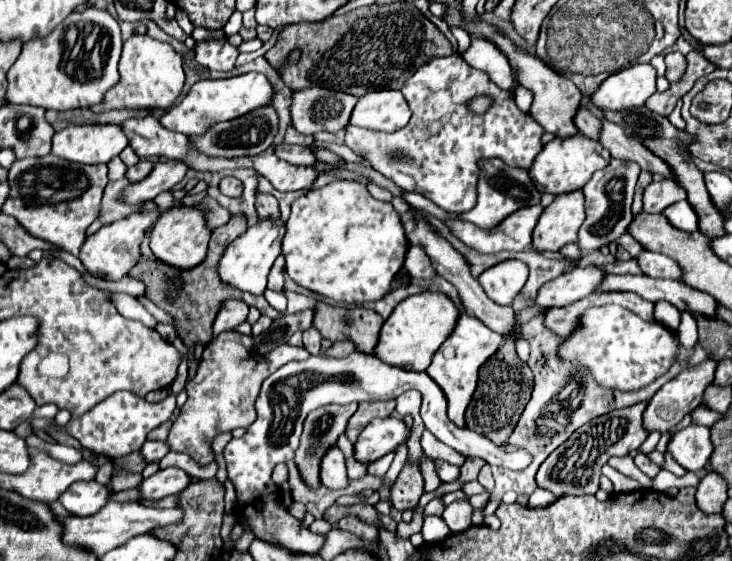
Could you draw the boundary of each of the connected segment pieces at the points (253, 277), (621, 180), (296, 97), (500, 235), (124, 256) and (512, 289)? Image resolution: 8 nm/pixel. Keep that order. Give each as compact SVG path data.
M259 221L257 225L249 227L241 237L237 237L235 241L231 241L219 261L219 281L235 287L239 291L247 291L253 295L263 295L263 291L267 289L267 275L273 267L273 261L281 255L281 239L285 235L285 227L277 221Z
M611 159L611 163L605 169L597 171L591 177L591 181L583 187L587 217L579 229L579 239L577 239L577 245L581 249L585 249L585 251L601 249L603 245L617 241L627 231L629 221L633 221L631 201L633 201L637 177L639 177L639 165L637 163Z
M323 87L293 93L291 119L299 133L315 135L319 131L337 133L347 127L357 97L329 91Z
M533 205L511 213L495 229L479 229L465 221L445 221L451 231L479 253L497 253L503 249L523 251L531 245L531 233L543 213L543 205Z
M139 211L139 213L133 213L125 219L121 219L121 221L115 221L111 225L103 225L97 233L87 237L85 243L81 245L81 253L79 253L81 263L95 277L103 277L109 281L123 279L139 261L139 257L141 257L139 245L143 241L143 233L145 233L145 229L155 225L157 217L159 217L159 211L151 211L151 213Z
M507 259L493 265L493 269L485 269L479 275L479 285L495 303L511 305L527 281L527 271L523 261Z

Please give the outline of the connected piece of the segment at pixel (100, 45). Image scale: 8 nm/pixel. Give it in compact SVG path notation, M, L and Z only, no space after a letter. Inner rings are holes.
M89 7L85 11L71 13L49 37L35 39L23 45L23 51L15 65L9 69L9 89L7 89L7 101L9 103L25 103L35 105L43 109L57 109L57 111L69 111L69 109L85 109L91 105L97 105L103 101L105 93L117 85L119 77L119 59L121 59L121 29L119 23L105 11ZM69 31L77 31L75 39L69 37Z

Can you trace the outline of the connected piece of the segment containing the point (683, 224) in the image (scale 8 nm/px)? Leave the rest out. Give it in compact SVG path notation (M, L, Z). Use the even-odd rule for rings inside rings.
M689 201L673 203L663 213L669 219L669 223L673 223L673 227L677 227L677 229L681 229L681 231L699 231L699 217L697 217L695 209L689 205Z

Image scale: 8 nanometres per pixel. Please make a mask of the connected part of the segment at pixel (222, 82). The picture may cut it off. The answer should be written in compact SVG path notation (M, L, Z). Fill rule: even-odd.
M245 73L239 77L217 79L217 81L203 79L191 87L191 91L185 95L185 99L179 105L171 107L167 111L167 115L161 117L161 123L169 131L177 131L177 133L185 133L185 135L201 135L219 121L229 121L229 119L241 117L261 105L271 103L271 95L273 95L273 89L271 89L267 77L261 73Z

